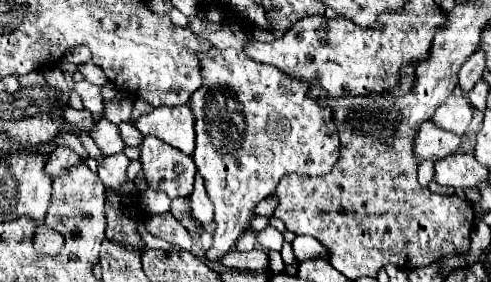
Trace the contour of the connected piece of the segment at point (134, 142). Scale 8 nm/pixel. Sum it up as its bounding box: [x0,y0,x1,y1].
[119,121,143,147]

